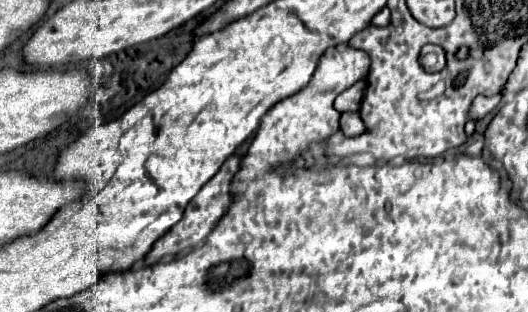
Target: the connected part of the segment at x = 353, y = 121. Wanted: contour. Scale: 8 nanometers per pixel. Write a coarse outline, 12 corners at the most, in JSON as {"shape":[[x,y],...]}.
{"shape":[[356,112],[342,114],[340,128],[346,138],[366,132]]}

